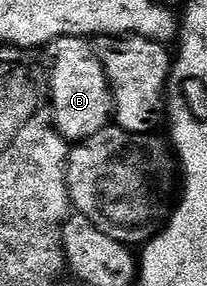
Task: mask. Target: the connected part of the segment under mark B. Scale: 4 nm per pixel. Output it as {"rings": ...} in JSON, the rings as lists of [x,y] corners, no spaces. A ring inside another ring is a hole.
{"rings":[[[61,36],[52,40],[49,51],[49,87],[54,126],[68,142],[87,140],[108,127],[113,120],[111,83],[107,80],[103,63],[99,61],[92,41],[82,36]]]}

